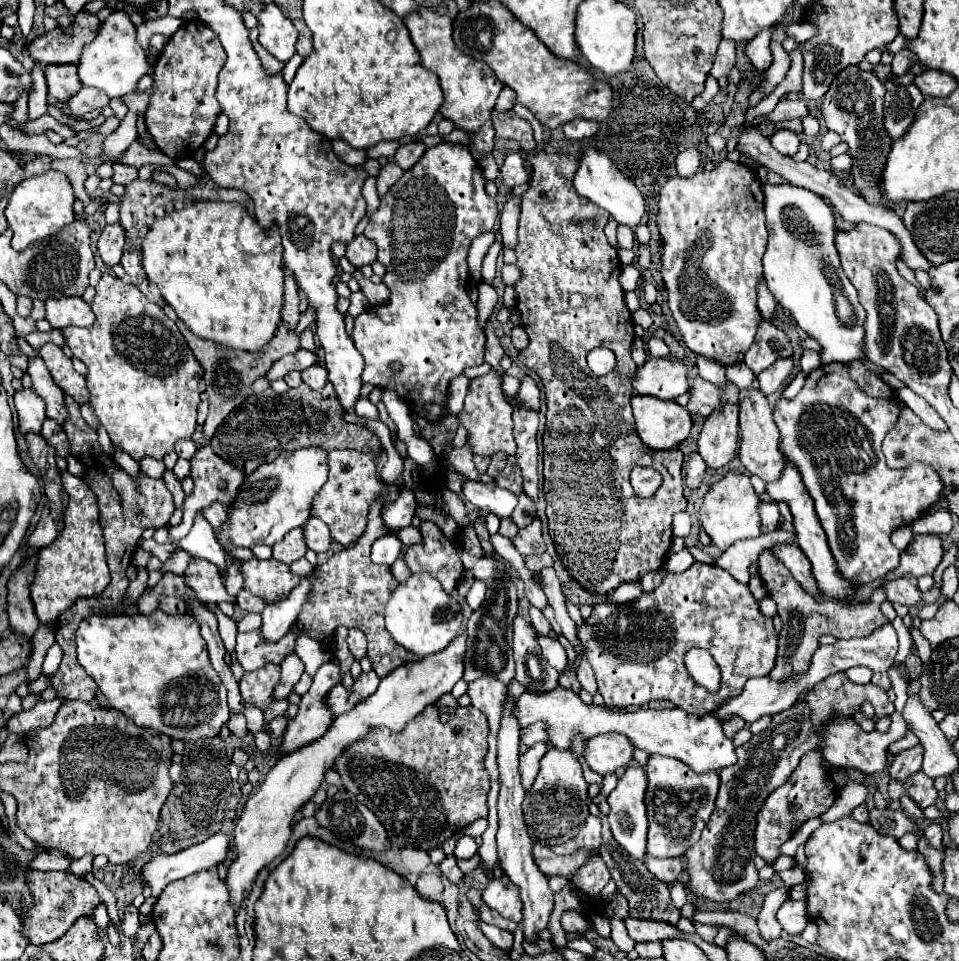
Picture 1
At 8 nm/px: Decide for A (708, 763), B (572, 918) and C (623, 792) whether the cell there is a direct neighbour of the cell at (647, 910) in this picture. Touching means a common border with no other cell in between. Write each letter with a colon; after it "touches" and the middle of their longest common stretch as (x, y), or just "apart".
A: apart
B: apart
C: touches (622, 846)

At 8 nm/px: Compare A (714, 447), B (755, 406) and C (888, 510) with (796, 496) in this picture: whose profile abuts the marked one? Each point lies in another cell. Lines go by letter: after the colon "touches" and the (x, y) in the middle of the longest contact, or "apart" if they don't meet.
A: apart
B: touches (780, 473)
C: touches (820, 523)

